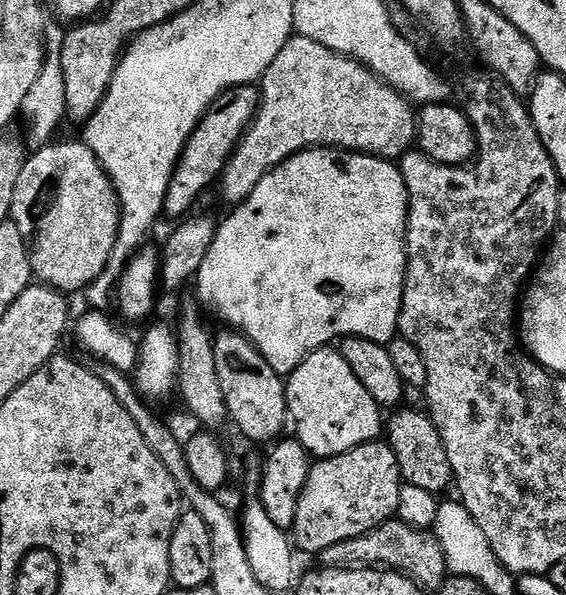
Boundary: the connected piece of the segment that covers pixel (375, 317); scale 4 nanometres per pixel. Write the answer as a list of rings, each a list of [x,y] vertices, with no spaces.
[[[306,148],[289,156],[283,164],[260,178],[256,190],[252,190],[252,194],[248,194],[248,198],[231,212],[234,213],[226,221],[223,219],[219,223],[218,232],[212,238],[212,246],[208,246],[208,254],[196,277],[196,299],[207,313],[215,312],[226,323],[223,325],[245,332],[260,354],[264,354],[268,366],[272,366],[279,376],[289,377],[319,348],[333,345],[334,339],[337,341],[339,338],[359,336],[377,344],[389,345],[399,335],[398,323],[406,281],[406,221],[410,218],[410,195],[402,177],[402,169],[395,161],[336,148]]]

